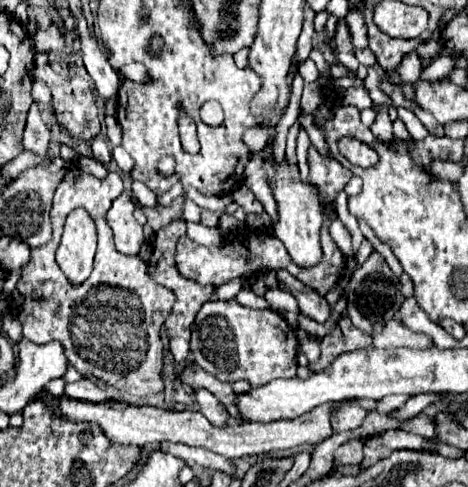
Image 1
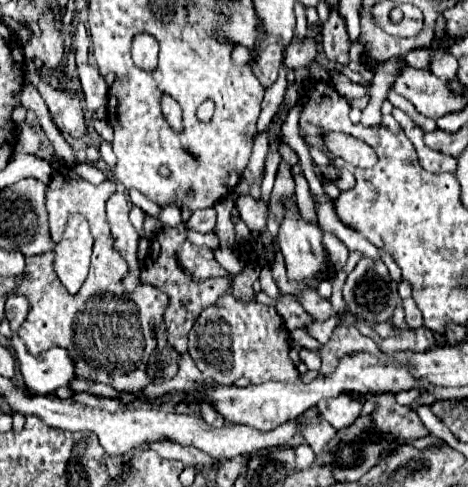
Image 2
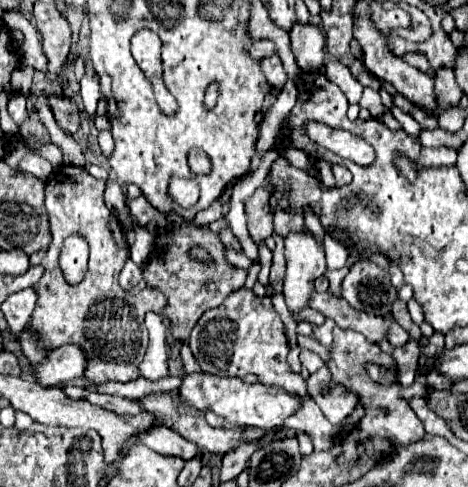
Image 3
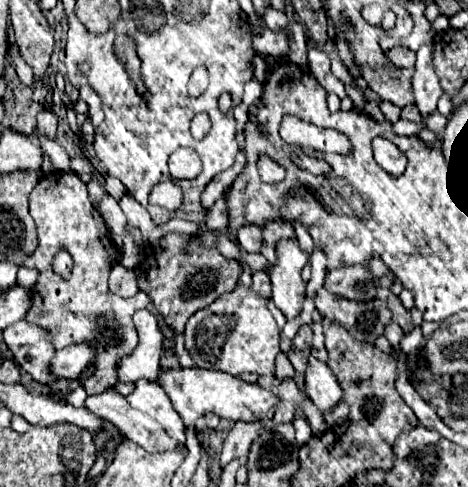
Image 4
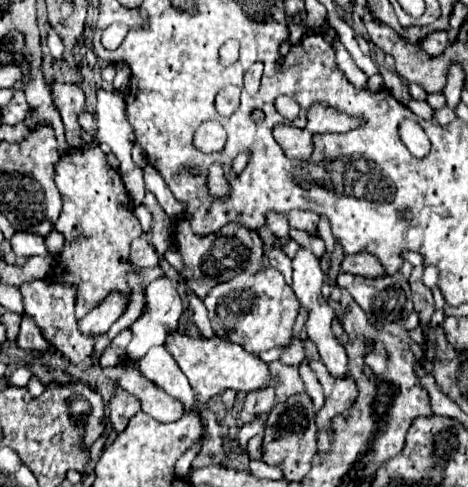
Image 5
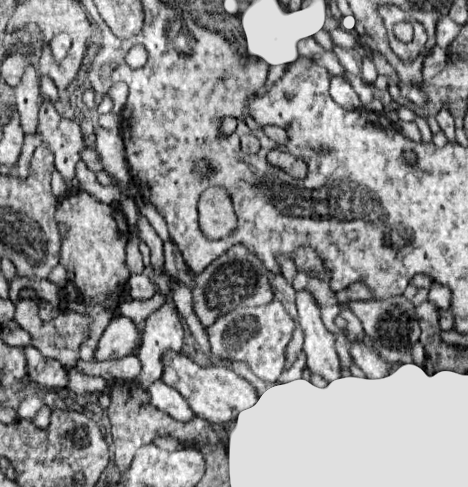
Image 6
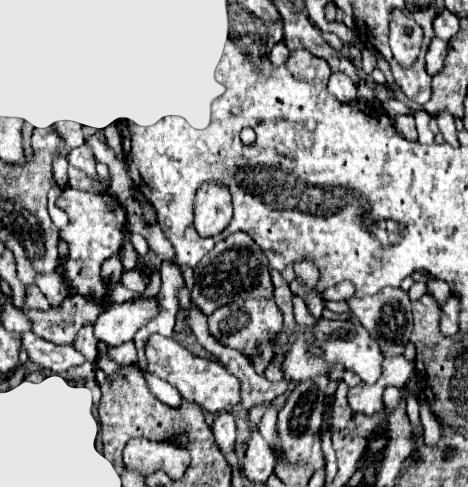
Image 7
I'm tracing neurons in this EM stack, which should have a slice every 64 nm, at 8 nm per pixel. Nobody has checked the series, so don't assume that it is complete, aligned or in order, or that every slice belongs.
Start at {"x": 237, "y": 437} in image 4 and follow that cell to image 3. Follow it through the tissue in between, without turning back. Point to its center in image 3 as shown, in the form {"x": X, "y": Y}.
{"x": 234, "y": 464}

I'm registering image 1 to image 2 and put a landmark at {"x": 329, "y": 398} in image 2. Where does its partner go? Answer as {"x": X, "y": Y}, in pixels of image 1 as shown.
{"x": 331, "y": 396}

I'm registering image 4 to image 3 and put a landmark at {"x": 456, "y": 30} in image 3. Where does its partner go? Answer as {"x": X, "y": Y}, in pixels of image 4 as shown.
{"x": 435, "y": 22}

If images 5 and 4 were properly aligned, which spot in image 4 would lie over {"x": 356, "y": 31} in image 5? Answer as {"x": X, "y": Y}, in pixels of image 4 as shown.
{"x": 327, "y": 50}

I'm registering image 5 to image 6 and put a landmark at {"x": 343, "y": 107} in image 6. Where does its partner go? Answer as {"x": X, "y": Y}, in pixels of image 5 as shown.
{"x": 349, "y": 80}

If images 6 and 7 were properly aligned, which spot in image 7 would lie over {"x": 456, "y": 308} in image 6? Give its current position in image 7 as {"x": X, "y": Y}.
{"x": 449, "y": 307}

